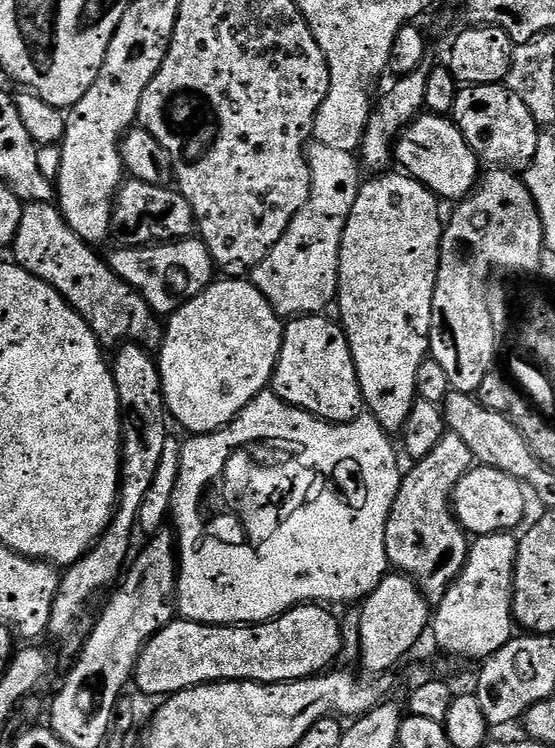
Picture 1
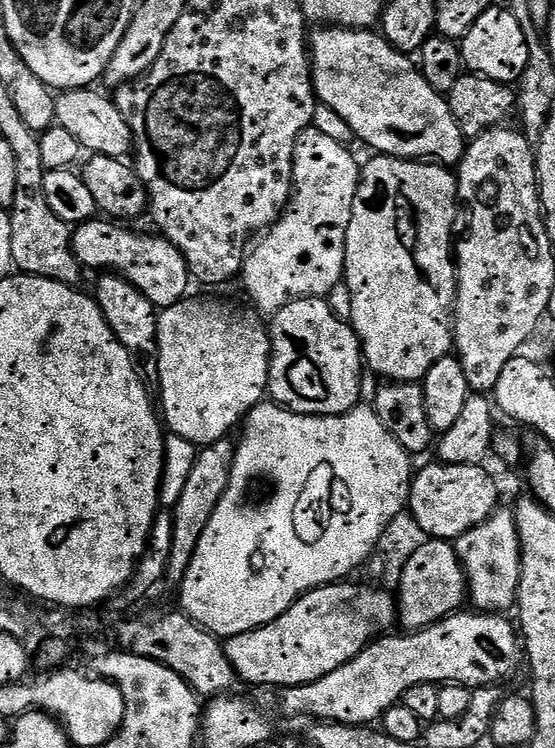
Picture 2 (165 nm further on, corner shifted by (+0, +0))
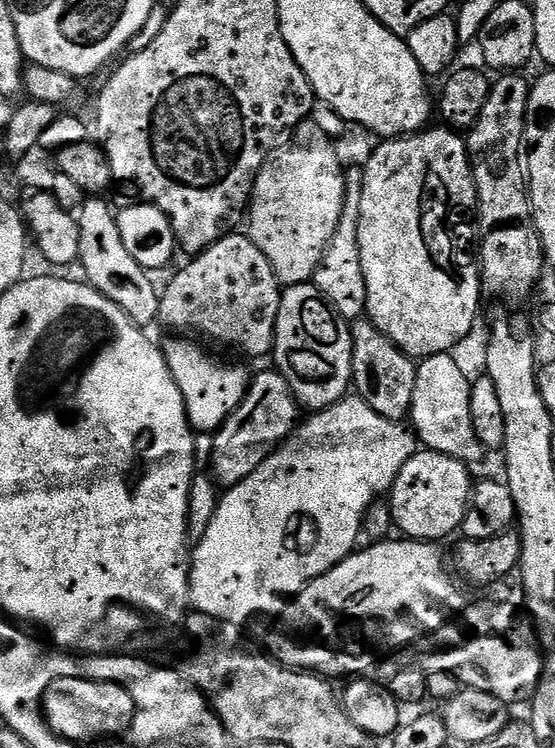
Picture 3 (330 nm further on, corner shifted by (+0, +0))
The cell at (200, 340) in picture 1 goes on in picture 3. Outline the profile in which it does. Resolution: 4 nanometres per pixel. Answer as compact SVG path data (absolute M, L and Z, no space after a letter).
M170 336L166 342L163 341L162 351L170 366L171 376L178 383L182 392L183 402L187 408L187 418L197 433L213 433L240 404L242 398L248 392L250 383L250 372L240 366L220 364L218 361L204 354L195 344L195 341L182 336Z

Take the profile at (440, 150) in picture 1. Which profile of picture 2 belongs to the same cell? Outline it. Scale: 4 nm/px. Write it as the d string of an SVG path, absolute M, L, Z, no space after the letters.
M339 26L317 27L310 36L310 59L312 62L312 84L316 87L317 101L319 101L323 107L338 113L342 118L342 122L346 122L346 126L350 126L353 137L355 137L357 141L361 140L362 143L369 144L369 146L373 148L371 150L373 153L382 156L396 156L400 160L435 162L445 166L459 165L460 159L464 156L466 138L462 134L462 130L450 110L447 99L445 99L441 93L436 92L434 86L430 86L430 82L426 82L426 78L421 74L419 67L414 63L413 57L398 51L389 40L384 39L379 31L366 28L342 28Z

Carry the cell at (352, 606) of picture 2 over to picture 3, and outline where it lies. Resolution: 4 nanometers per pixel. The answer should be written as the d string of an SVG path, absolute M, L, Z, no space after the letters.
M384 539L369 543L369 548L361 547L292 597L275 621L276 629L266 644L273 658L288 668L314 672L325 678L352 678L367 673L364 672L367 668L375 669L385 655L384 651L392 654L395 648L415 645L421 638L449 623L453 619L452 612L463 613L466 599L460 589L461 581L452 580L449 561L448 564L444 561L444 552L440 549L443 547L427 540L399 539Z

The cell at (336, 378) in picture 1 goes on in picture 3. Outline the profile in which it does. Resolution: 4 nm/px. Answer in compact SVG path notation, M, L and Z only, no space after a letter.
M310 282L285 287L280 297L280 309L276 319L275 371L286 378L290 390L296 396L296 403L304 410L319 410L337 404L349 395L352 383L352 333L349 325L337 315L324 295Z

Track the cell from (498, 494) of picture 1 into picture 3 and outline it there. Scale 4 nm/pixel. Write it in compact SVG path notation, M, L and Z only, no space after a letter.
M418 450L402 466L390 493L392 523L409 540L444 542L447 536L459 533L464 527L464 515L472 498L474 479L469 465L427 450Z

